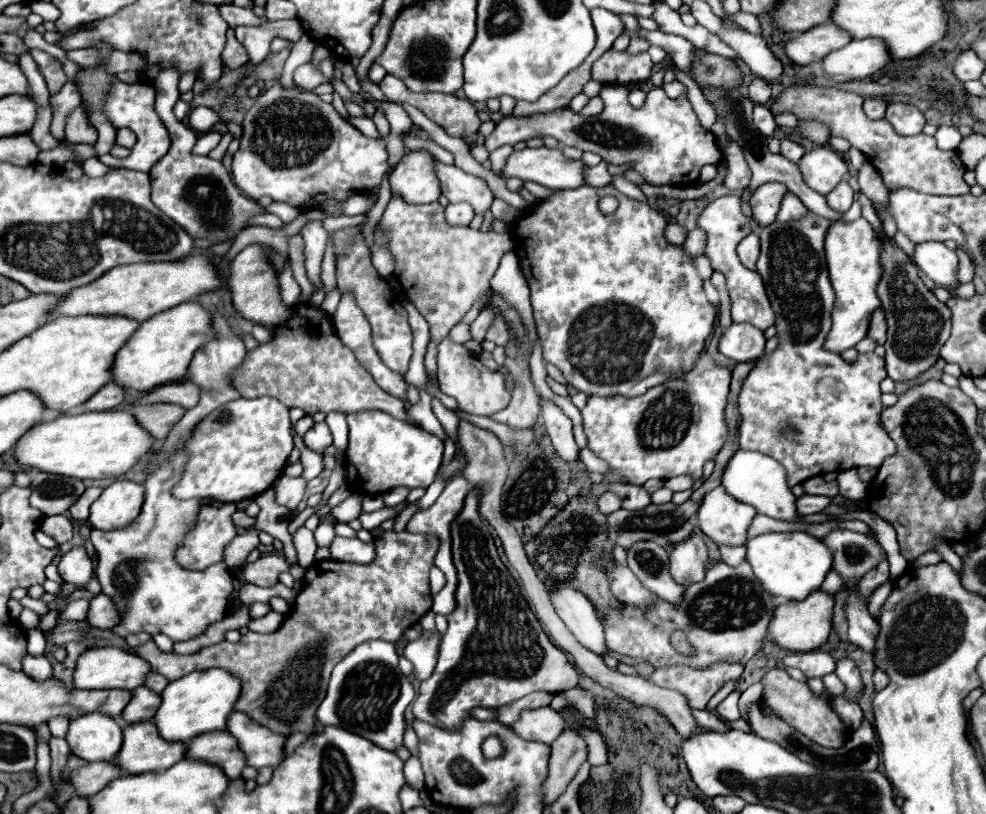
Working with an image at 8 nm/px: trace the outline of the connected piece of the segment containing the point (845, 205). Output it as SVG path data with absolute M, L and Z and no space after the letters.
M842 181L834 191L830 191L830 193L826 195L826 201L828 201L828 205L830 205L834 211L846 213L846 211L850 209L852 201L854 201L854 191L852 191L852 187L850 187L846 181Z

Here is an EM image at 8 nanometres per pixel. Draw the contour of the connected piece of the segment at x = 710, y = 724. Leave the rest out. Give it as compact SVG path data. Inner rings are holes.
M692 709L692 717L694 717L694 721L698 723L698 727L702 727L702 729L710 729L710 731L726 731L728 729L728 725L718 717L718 715L714 715L712 711L706 711L706 709Z

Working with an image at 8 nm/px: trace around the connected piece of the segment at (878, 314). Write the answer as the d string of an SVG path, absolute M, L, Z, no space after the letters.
M876 309L870 317L870 325L868 325L868 337L872 337L878 345L884 345L886 341L886 319L884 319L884 311Z

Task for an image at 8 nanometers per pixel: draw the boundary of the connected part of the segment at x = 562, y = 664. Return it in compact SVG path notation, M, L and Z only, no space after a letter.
M476 491L468 493L464 509L452 521L452 559L458 571L456 609L448 615L448 629L440 643L436 671L420 685L420 693L412 705L414 717L440 729L456 731L462 727L464 719L470 717L470 711L474 707L504 707L534 691L546 691L556 695L574 689L578 685L580 673L568 661L566 653L550 643L536 615L530 611L526 599L522 597L520 585L500 561L488 523L480 519Z

